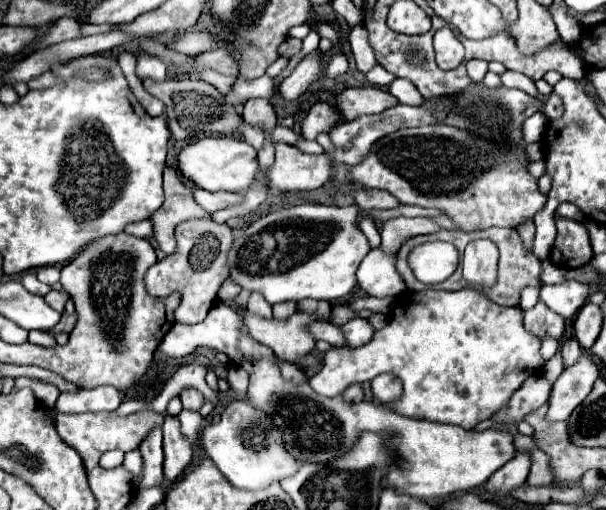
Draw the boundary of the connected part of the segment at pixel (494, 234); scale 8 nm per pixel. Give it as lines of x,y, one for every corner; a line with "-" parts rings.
488,228
488,230
482,230
482,232
460,232
460,230
440,230
440,232
434,232
434,234
430,234
430,236
416,236
416,238
412,238
412,240
408,240
402,248
400,248
400,252
398,252
398,272
402,274
402,278
404,278
404,282
406,282
406,288
410,290
410,292
418,292
418,290
424,290
424,288
428,288
426,284
420,284
416,278
414,278
414,274
412,274
412,270
410,270
410,266
408,266
408,254
410,254
410,250
414,248
414,246
418,246
418,244
424,244
424,242
434,242
434,240
444,240
444,242
450,242
450,244
454,244
456,248
458,248
458,252
462,254
464,252
464,248
466,248
466,244
468,242
472,242
472,240
478,240
478,238
488,238
488,240
492,240
494,244
496,244
496,248
500,250
500,264
498,264
498,282
496,282
496,286
492,286
492,288
484,288
484,292
488,294
488,298
492,300
492,302
496,302
496,304
500,304
500,306
518,306
518,302
520,302
520,292
522,292
522,288
526,288
526,286
534,286
534,288
542,288
544,286
544,282
542,282
542,262
532,254
532,252
528,252
526,248
524,248
524,244
522,244
522,238
520,238
520,234
514,230
514,228

